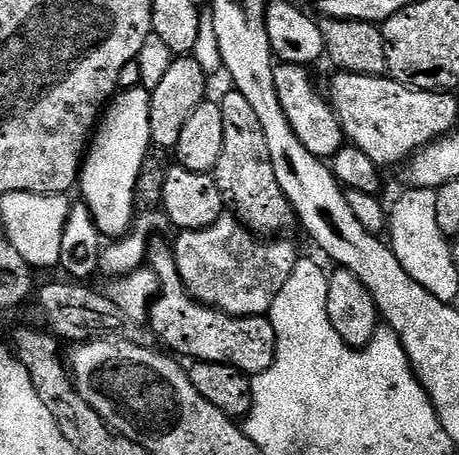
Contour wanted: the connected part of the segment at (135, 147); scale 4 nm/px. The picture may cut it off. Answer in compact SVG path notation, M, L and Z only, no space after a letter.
M138 85L129 90L120 90L112 101L104 108L102 117L89 141L84 155L84 164L80 168L78 191L83 205L90 208L90 216L99 228L101 235L108 240L123 238L133 228L137 216L135 208L135 188L138 184L139 172L150 155L152 137L150 136L150 100L151 93Z

